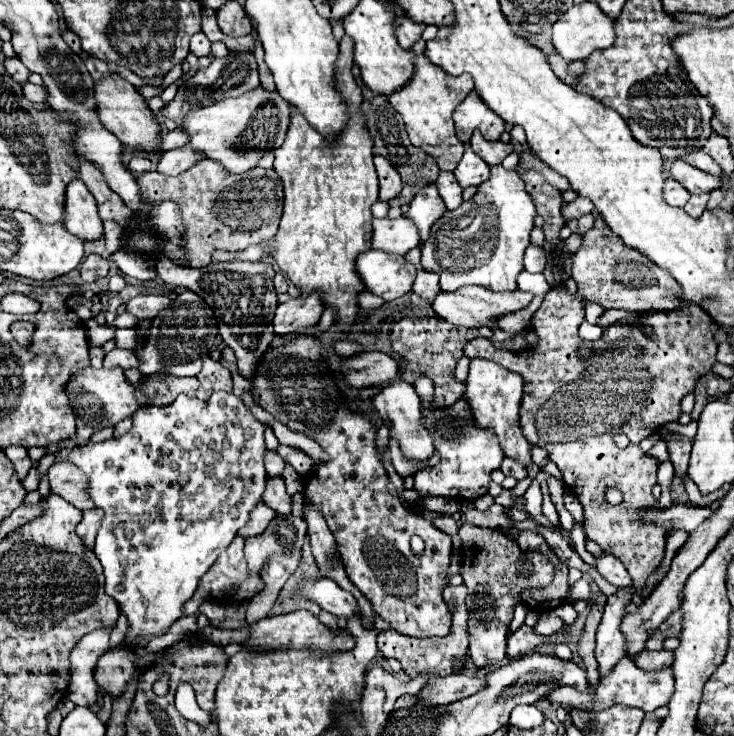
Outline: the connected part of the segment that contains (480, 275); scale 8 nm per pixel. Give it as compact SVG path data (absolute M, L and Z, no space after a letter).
M492 166L490 170L492 170L490 180L478 186L474 198L462 202L456 210L444 212L444 216L432 224L430 238L424 244L420 244L422 270L436 272L440 276L442 292L454 292L456 288L470 284L484 286L492 292L516 290L516 276L524 270L522 258L524 250L530 244L530 232L534 228L534 216L536 216L532 196L526 192L524 180L518 176L516 170L504 170L502 166Z

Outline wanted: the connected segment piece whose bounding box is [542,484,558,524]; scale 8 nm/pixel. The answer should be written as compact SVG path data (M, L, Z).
M542 484L542 494L544 494L544 516L546 516L546 518L548 518L550 522L558 524L558 512L556 512L556 508L554 508L552 500L550 500L550 492L548 492L548 484Z

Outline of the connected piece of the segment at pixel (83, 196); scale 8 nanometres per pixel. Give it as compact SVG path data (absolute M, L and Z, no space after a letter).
M80 180L70 182L66 188L64 226L68 232L72 232L74 236L80 236L80 240L86 240L86 242L96 242L104 236L96 200Z

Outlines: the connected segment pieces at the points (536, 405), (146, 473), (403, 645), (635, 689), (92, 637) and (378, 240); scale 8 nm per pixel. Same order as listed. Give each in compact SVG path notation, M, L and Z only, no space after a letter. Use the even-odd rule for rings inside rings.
M554 286L548 296L544 298L542 306L532 316L534 332L538 334L540 342L534 348L526 348L522 352L510 354L496 354L496 346L488 338L474 338L466 344L464 354L468 358L484 358L506 366L510 372L516 372L524 378L524 398L520 410L520 426L528 442L534 446L546 448L550 460L560 468L564 482L572 494L578 496L580 504L584 506L584 530L586 538L600 544L608 554L622 560L630 578L634 580L634 590L640 592L646 578L652 574L652 568L660 564L660 556L664 556L664 532L640 532L644 524L632 516L636 508L658 508L658 500L652 496L652 486L656 484L656 470L658 460L646 456L640 450L640 442L656 432L660 426L668 422L676 422L682 414L680 400L694 390L694 384L700 376L708 374L712 364L716 362L716 340L714 334L718 324L696 304L688 304L682 310L672 312L646 312L640 318L654 328L656 340L650 340L638 326L626 326L616 322L604 328L602 338L592 342L594 356L590 360L578 360L576 348L580 344L578 330L584 322L584 306L586 300L580 294L568 294L564 286ZM598 430L614 430L622 432L630 438L630 446L620 450L614 444L612 436L598 436ZM608 488L616 488L622 492L622 502L618 506L608 506L604 494Z
M214 392L212 398L206 402L202 402L198 398L178 396L178 400L170 406L142 406L134 414L132 430L128 434L124 434L122 438L110 438L110 440L98 442L98 444L88 442L80 448L74 448L74 452L68 456L68 462L76 464L88 476L88 480L90 480L88 492L90 492L94 504L104 510L102 526L96 536L94 554L104 568L104 576L106 576L104 590L108 592L108 596L112 596L116 600L118 608L128 618L128 634L126 634L124 642L120 644L120 648L134 650L140 644L146 646L152 636L168 632L168 628L182 616L182 608L192 598L192 592L196 592L198 582L204 576L204 572L208 572L208 568L216 562L216 558L230 546L236 532L248 522L250 510L262 500L262 494L266 488L266 478L268 478L268 474L264 470L264 454L266 454L264 424L254 418L254 414L244 406L244 402L238 396L228 394L228 392Z
M448 586L444 590L444 600L456 600L456 612L452 614L452 628L450 634L444 638L410 638L402 636L394 630L386 630L378 634L378 650L382 658L394 658L402 664L402 670L410 676L416 678L418 674L434 674L434 676L448 676L456 672L454 662L460 662L460 668L466 666L466 656L468 656L468 612L466 612L466 588L462 586Z
M622 658L616 668L610 672L610 676L602 678L598 684L596 692L578 692L570 686L560 686L554 688L546 698L552 702L560 702L566 704L570 708L578 708L578 710L590 710L590 712L598 712L604 708L610 708L614 704L624 704L624 706L634 706L634 708L642 708L644 712L654 712L660 706L666 706L670 696L672 696L672 688L674 688L674 680L672 680L672 670L664 668L664 670L656 670L656 672L644 672L640 668L636 668L634 660L630 658Z
M94 630L84 636L78 646L70 654L72 674L70 674L70 688L68 698L76 706L94 706L98 702L98 684L92 676L96 670L96 660L106 652L108 638L112 630Z
M400 216L396 220L390 220L390 218L378 220L376 218L372 224L374 224L372 248L404 256L408 250L420 244L418 228L406 216Z

